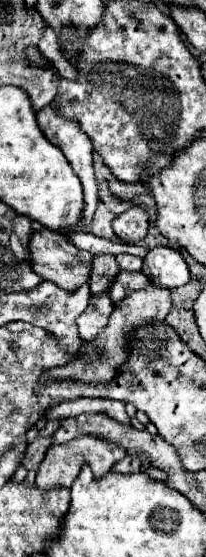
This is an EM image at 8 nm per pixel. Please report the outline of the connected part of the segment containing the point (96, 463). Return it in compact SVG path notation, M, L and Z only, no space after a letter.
M80 435L68 443L62 445L50 445L50 449L46 451L40 467L38 467L38 475L36 475L36 485L40 489L52 489L54 485L72 485L72 481L78 477L80 469L84 463L88 463L92 467L92 471L96 473L96 477L106 475L108 471L112 471L114 463L120 461L126 455L126 451L122 447L118 447L114 441L106 441L102 437L96 435Z

